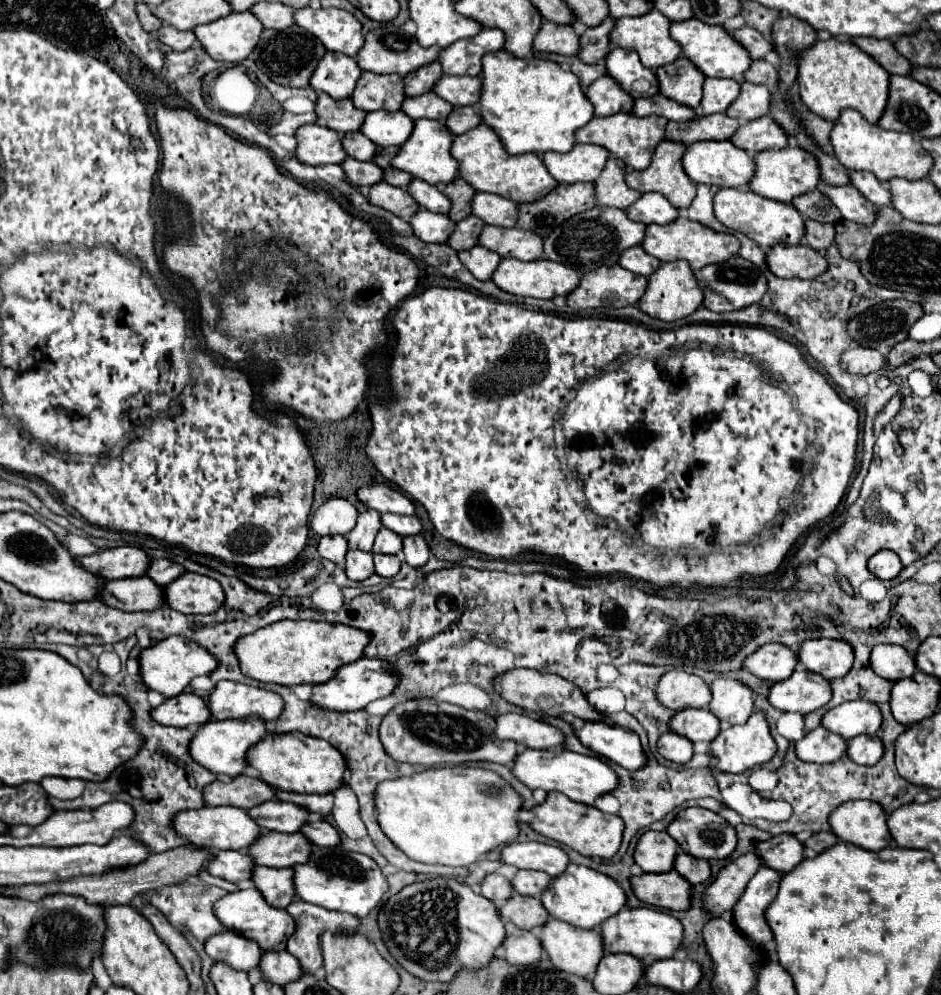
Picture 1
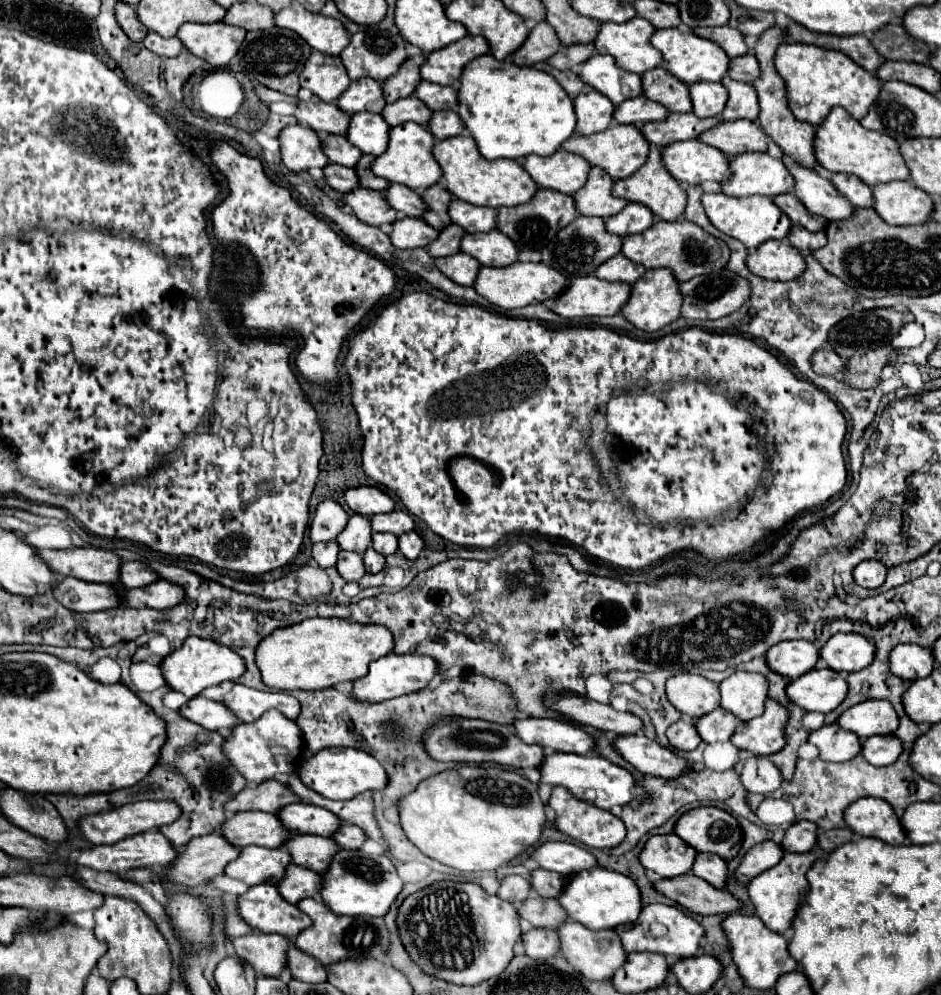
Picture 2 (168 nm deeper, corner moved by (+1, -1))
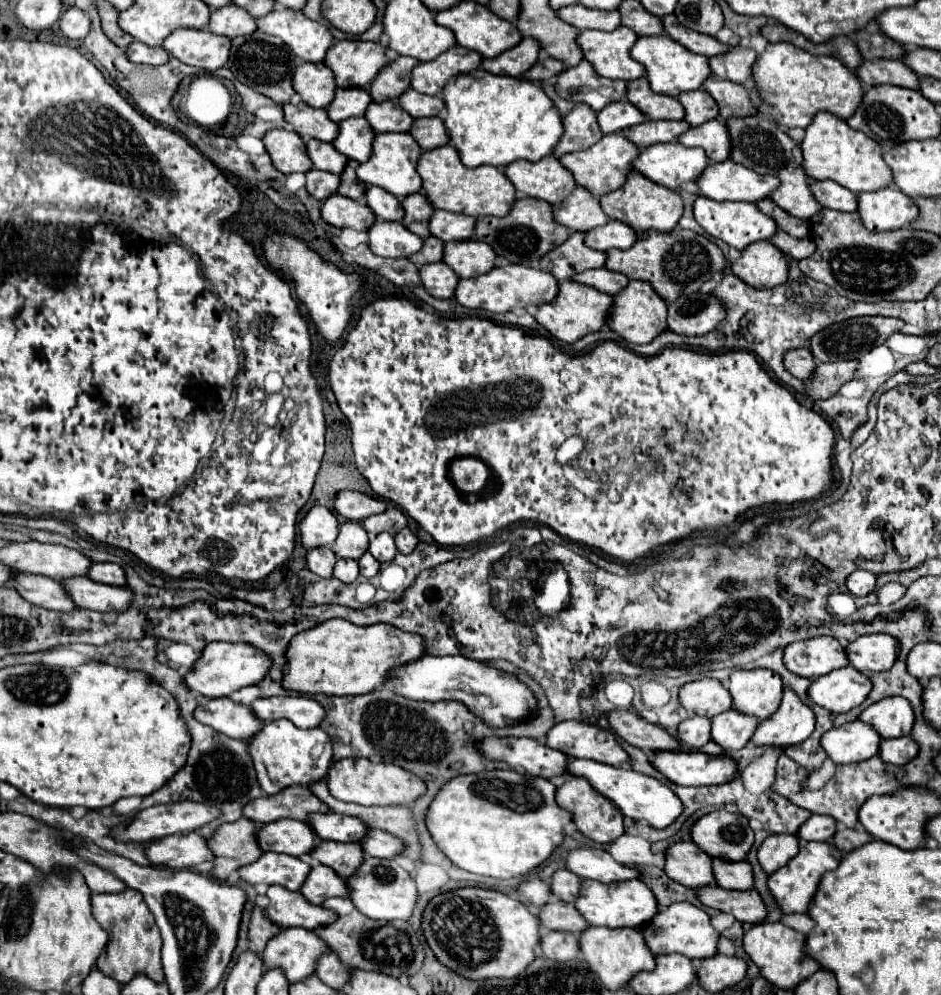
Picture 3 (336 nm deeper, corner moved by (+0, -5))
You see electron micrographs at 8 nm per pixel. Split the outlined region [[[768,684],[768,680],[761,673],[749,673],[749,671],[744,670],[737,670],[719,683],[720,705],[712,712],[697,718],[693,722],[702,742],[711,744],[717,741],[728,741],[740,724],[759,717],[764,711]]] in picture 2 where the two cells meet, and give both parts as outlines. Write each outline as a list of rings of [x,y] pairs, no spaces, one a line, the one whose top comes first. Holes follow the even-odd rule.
[[[737,670],[719,683],[719,707],[736,716],[740,724],[749,722],[764,711],[768,684],[761,673]]]
[[[718,706],[712,712],[697,718],[693,724],[702,742],[711,744],[730,740],[740,722],[732,713],[725,712]]]

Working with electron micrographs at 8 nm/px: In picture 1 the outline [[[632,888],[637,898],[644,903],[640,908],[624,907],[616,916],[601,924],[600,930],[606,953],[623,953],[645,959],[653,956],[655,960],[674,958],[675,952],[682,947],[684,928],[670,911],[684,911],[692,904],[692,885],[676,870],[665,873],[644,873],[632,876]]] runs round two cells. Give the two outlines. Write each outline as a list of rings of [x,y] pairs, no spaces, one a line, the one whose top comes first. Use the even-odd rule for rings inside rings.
[[[676,870],[632,876],[632,888],[641,903],[665,911],[684,911],[692,904],[692,885]]]
[[[624,907],[616,916],[605,920],[600,926],[601,935],[606,953],[623,953],[637,958],[645,959],[646,956],[653,956],[655,960],[674,958],[675,952],[682,947],[684,928],[670,911],[648,907],[631,909]]]

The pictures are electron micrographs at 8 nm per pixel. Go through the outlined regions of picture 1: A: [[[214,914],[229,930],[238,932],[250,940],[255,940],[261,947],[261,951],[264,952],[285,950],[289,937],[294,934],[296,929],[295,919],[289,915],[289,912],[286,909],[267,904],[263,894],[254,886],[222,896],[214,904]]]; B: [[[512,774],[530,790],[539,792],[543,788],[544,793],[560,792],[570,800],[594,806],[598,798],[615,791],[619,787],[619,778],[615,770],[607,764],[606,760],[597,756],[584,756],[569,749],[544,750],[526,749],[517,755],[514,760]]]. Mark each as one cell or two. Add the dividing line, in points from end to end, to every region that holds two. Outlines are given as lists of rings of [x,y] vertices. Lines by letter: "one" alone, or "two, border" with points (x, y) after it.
A: one
B: one

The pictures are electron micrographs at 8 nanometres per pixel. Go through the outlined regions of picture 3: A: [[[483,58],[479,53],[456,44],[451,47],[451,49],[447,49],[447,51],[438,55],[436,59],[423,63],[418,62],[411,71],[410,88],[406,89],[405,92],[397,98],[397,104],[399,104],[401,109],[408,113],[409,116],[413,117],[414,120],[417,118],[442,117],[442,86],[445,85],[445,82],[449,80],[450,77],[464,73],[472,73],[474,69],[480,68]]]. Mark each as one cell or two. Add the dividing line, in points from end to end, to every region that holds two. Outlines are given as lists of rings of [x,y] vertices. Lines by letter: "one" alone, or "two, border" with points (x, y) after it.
A: two, border (409, 88), (423, 94), (441, 96)

